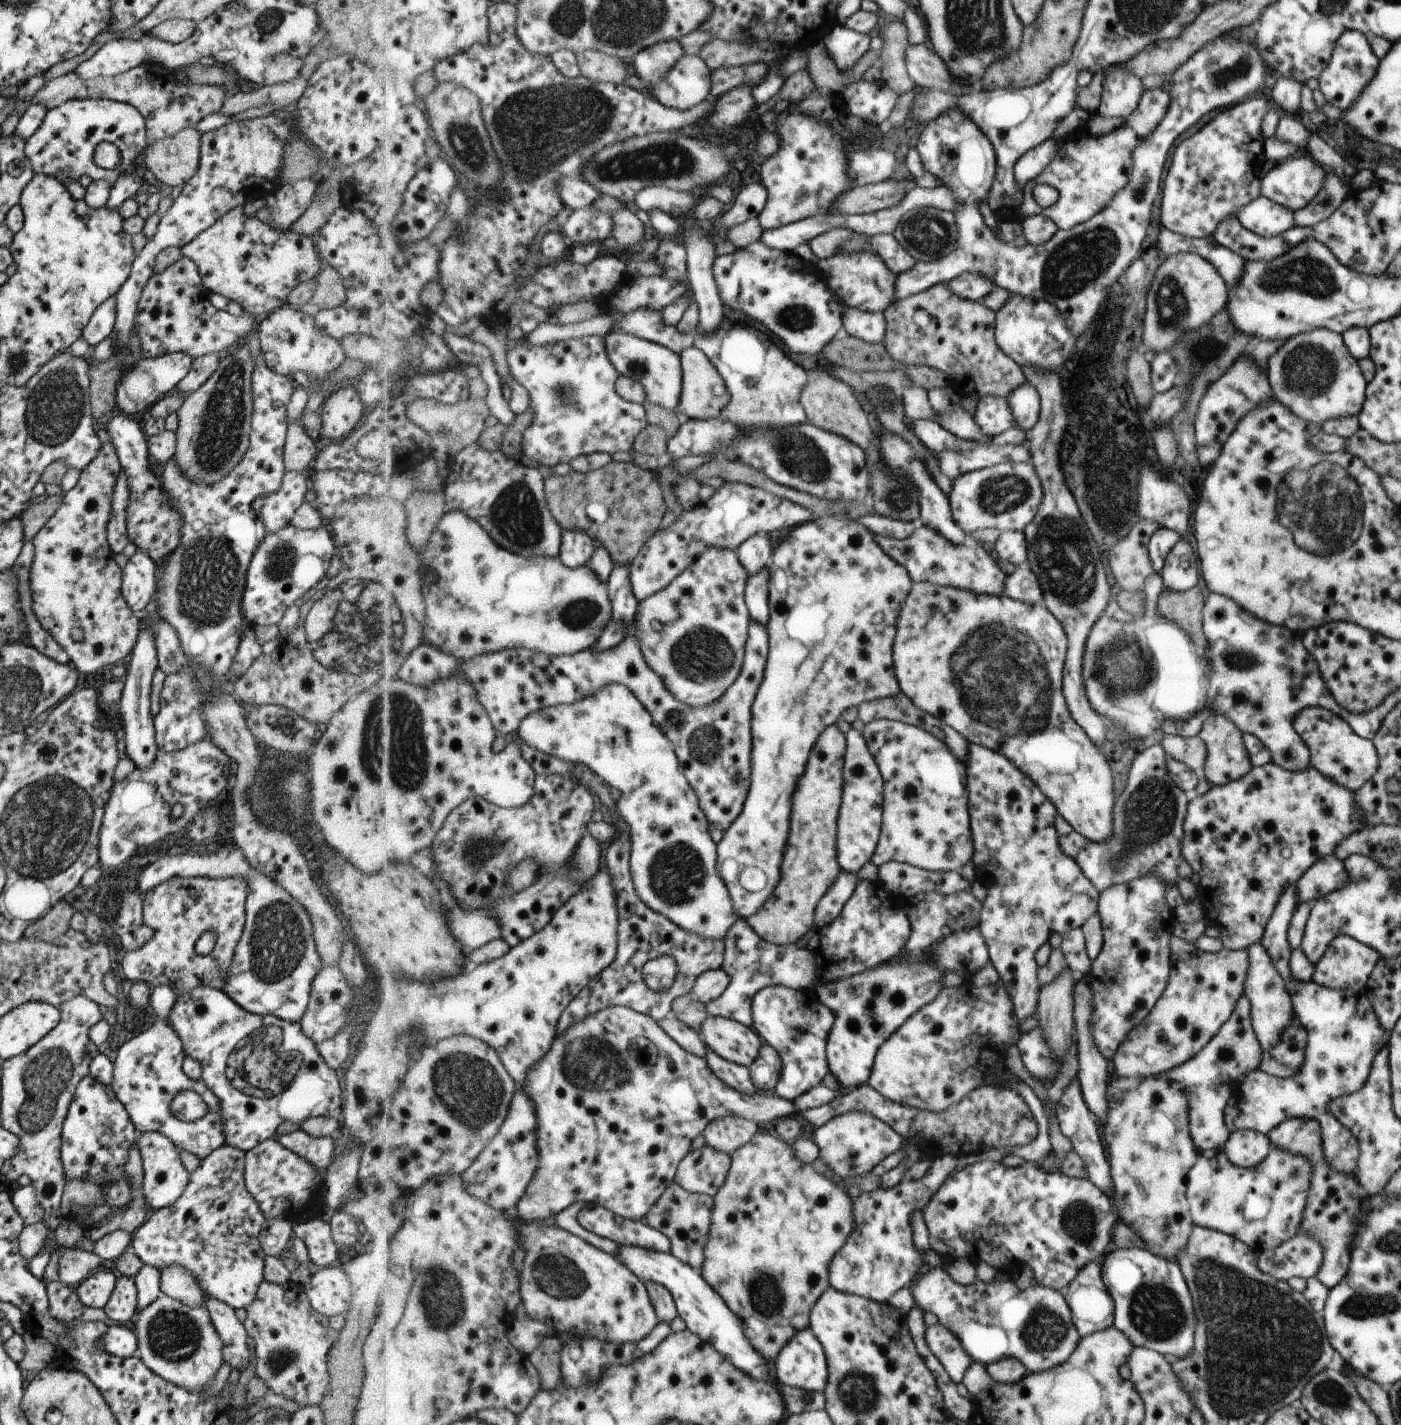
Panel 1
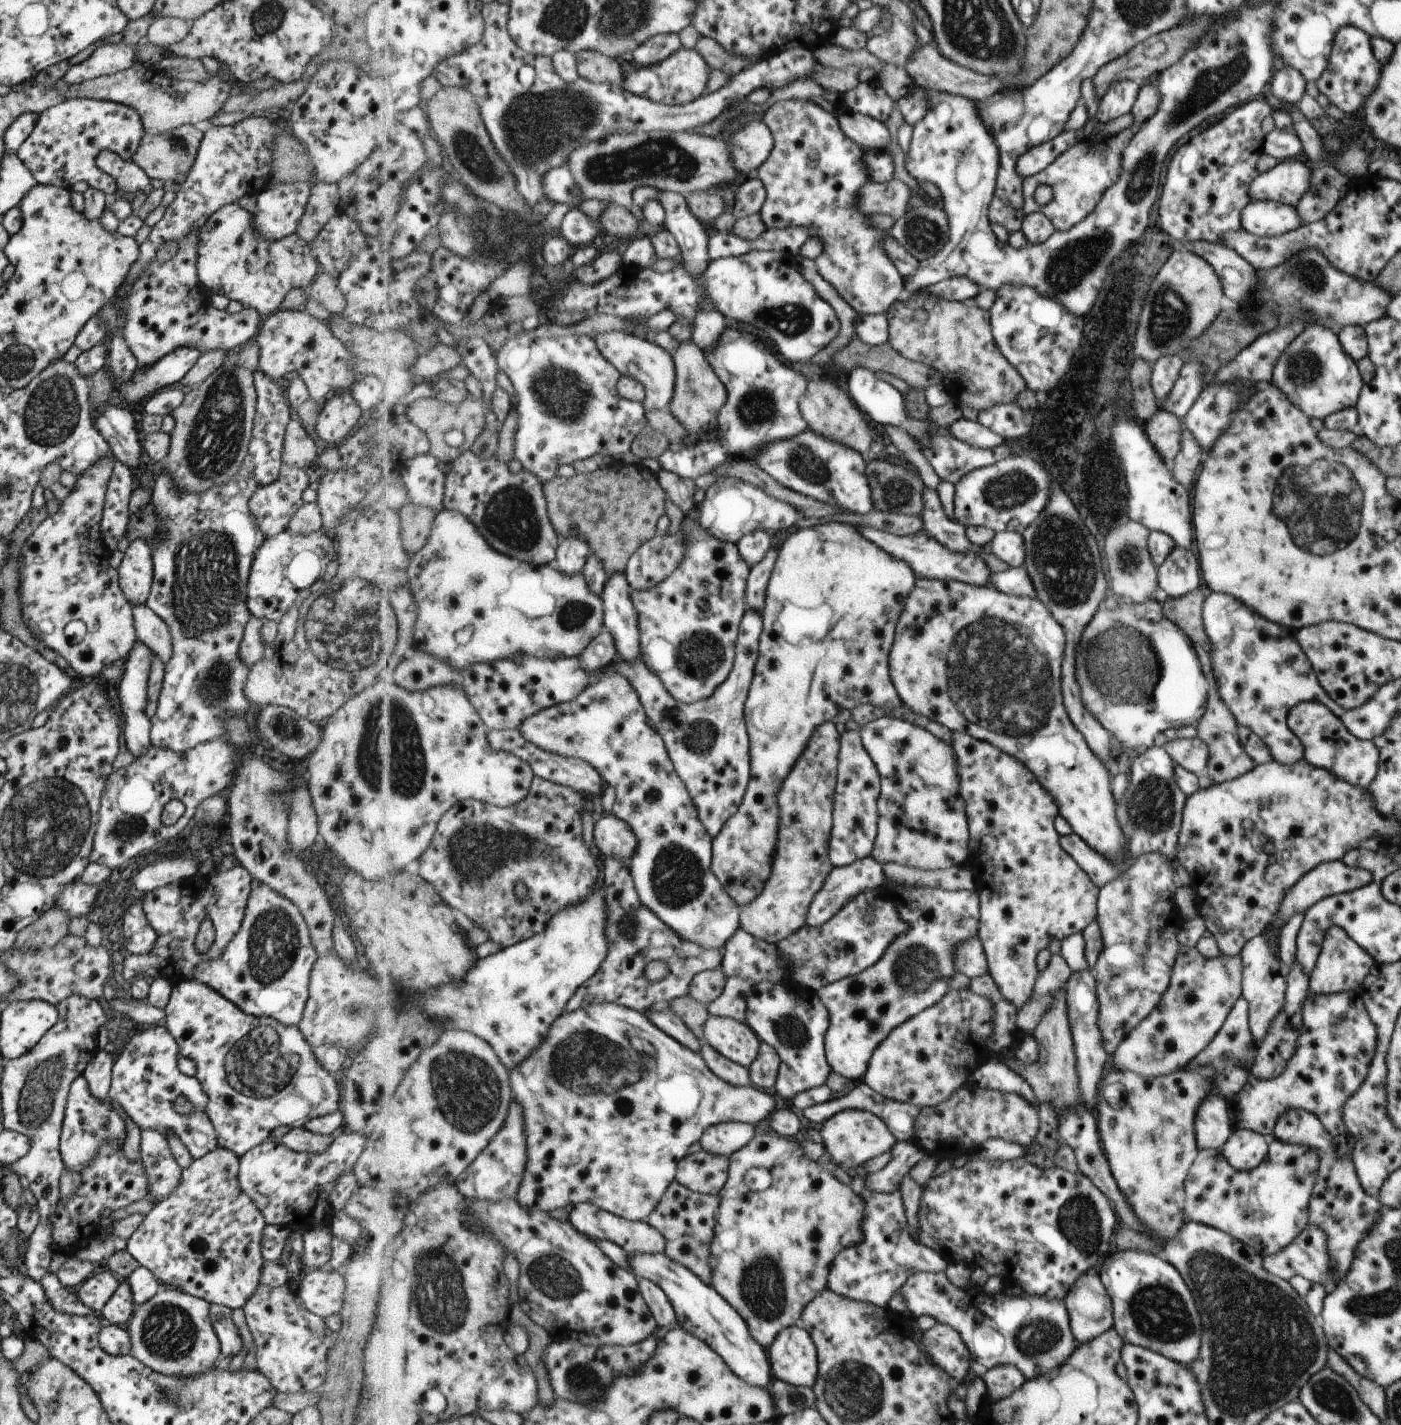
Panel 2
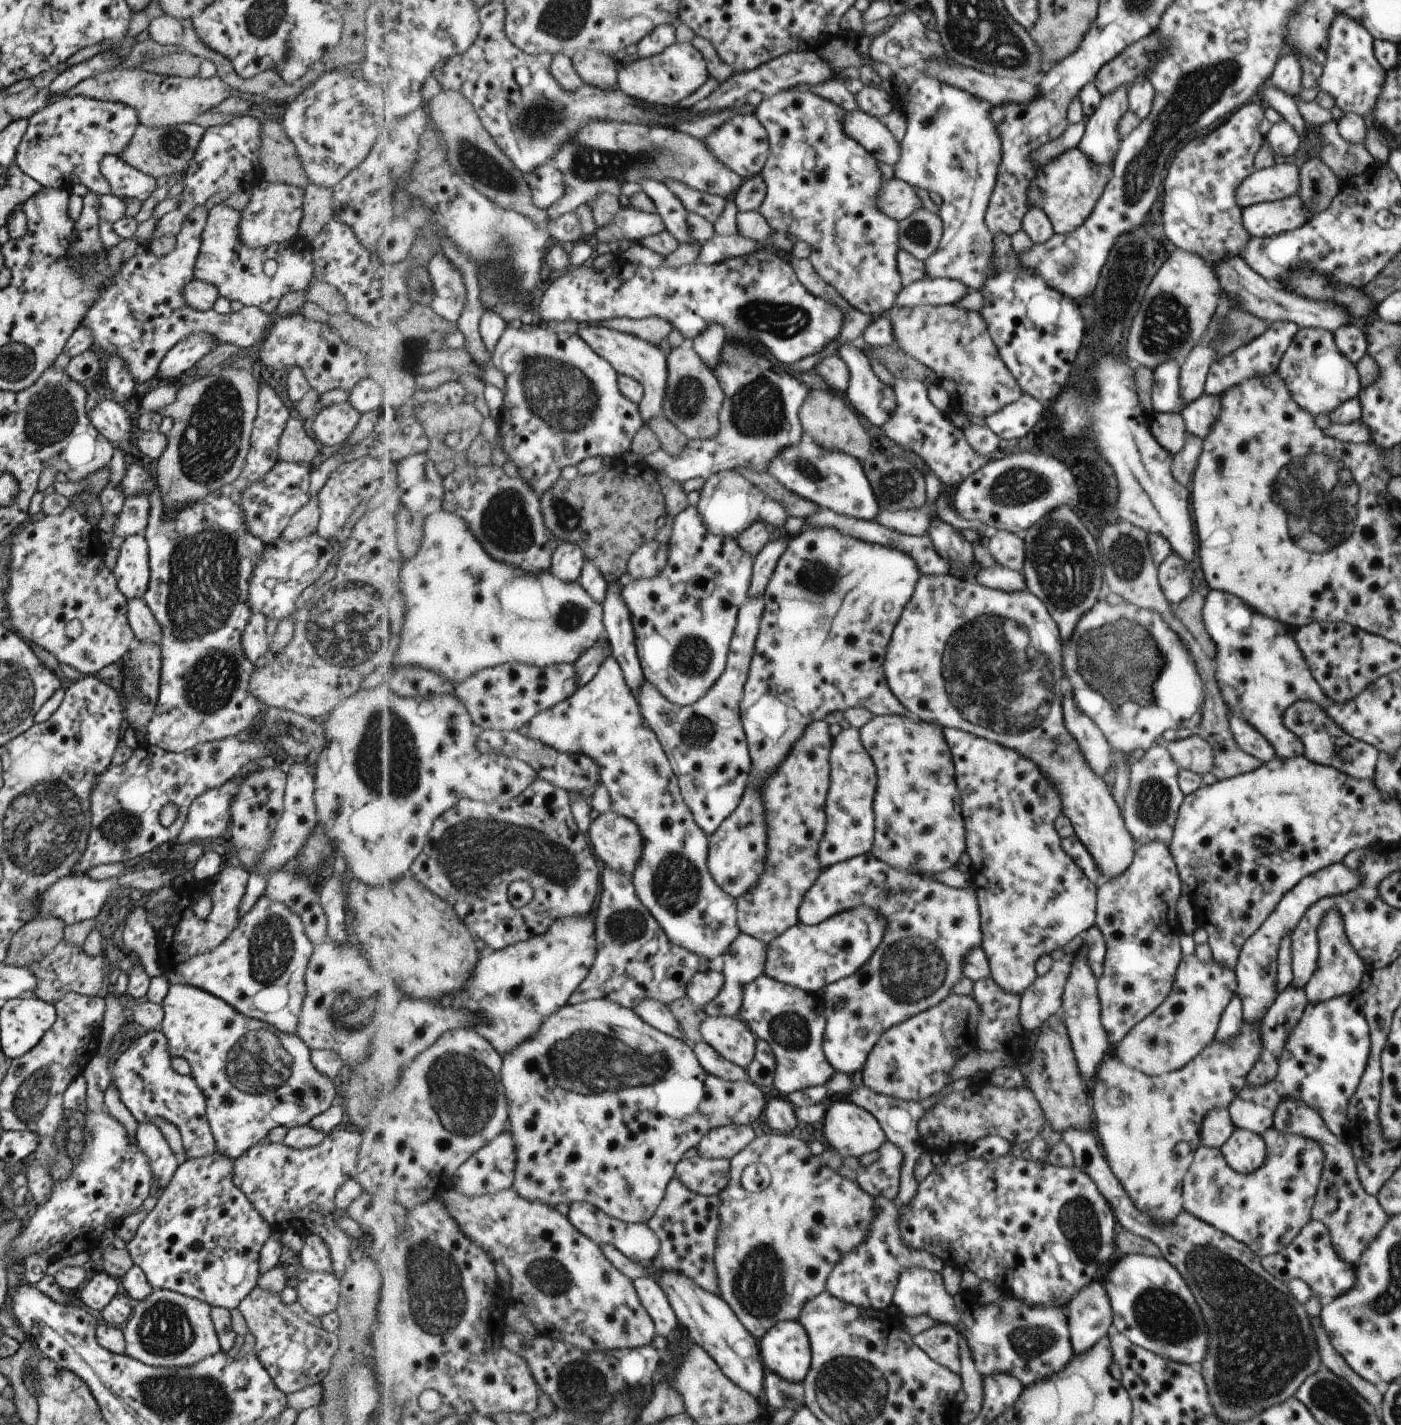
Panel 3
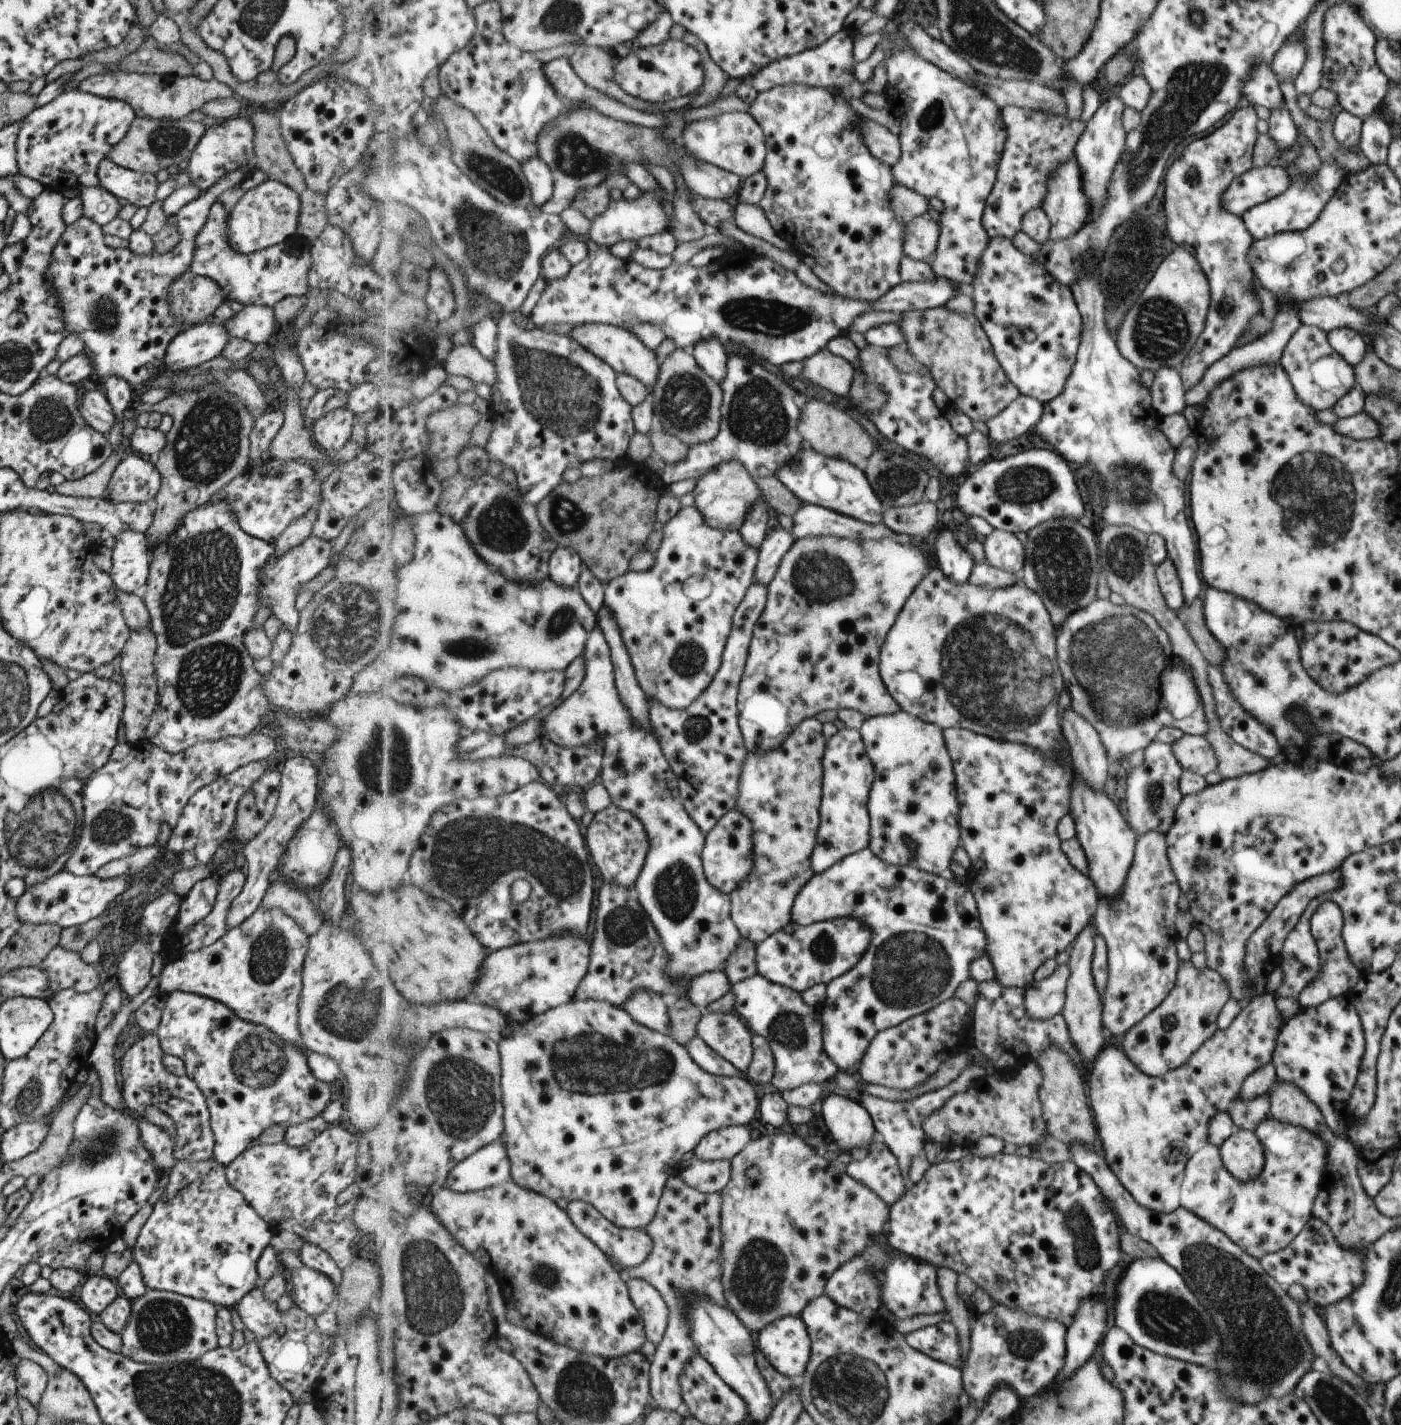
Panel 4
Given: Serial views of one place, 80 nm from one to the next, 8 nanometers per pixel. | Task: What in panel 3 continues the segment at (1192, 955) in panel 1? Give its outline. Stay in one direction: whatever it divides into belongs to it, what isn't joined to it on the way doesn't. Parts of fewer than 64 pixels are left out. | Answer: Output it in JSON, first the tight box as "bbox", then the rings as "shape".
{"bbox":[1112,953,1238,1075],"shape":[[[1195,953],[1184,956],[1177,969],[1177,982],[1172,983],[1173,994],[1169,994],[1169,998],[1165,997],[1165,1002],[1161,1002],[1157,1010],[1153,1009],[1153,1014],[1149,1013],[1149,1018],[1144,1018],[1141,1026],[1137,1026],[1137,1030],[1133,1030],[1133,1034],[1129,1034],[1125,1042],[1119,1041],[1112,1047],[1117,1060],[1133,1070],[1140,1070],[1144,1075],[1162,1075],[1180,1069],[1192,1061],[1214,1040],[1221,1013],[1231,998],[1236,995],[1238,987],[1234,968],[1230,969],[1213,960],[1201,962]]]}

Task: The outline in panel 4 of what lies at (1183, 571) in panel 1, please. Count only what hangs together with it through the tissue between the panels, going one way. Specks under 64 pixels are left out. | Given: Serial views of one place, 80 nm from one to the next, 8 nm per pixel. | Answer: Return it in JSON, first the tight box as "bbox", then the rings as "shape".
{"bbox":[1154,556,1185,612],"shape":[[[1167,556],[1155,567],[1154,573],[1164,601],[1172,611],[1177,612],[1180,606],[1185,603],[1180,578],[1177,574],[1177,566],[1174,566],[1172,560]]]}

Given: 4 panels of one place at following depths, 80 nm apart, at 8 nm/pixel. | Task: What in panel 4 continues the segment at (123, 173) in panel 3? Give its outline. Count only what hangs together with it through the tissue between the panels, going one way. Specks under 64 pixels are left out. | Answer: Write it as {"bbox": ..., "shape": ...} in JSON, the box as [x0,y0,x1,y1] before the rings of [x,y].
{"bbox":[96,157,158,207],"shape":[[[103,157],[97,165],[96,175],[102,189],[112,194],[119,202],[148,207],[154,201],[158,187],[155,175],[140,173],[115,164]]]}

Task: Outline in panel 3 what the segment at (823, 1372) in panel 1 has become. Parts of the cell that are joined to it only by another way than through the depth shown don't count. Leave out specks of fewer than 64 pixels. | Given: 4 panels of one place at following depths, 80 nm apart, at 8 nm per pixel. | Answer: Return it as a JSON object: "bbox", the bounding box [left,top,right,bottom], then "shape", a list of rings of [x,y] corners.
{"bbox":[760,1321,812,1383],"shape":[[[797,1321],[778,1322],[760,1341],[764,1364],[785,1380],[803,1383],[812,1369],[812,1342]]]}

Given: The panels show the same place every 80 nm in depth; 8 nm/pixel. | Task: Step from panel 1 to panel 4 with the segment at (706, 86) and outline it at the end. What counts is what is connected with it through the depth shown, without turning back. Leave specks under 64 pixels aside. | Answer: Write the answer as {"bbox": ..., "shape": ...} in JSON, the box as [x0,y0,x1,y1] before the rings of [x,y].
{"bbox":[616,38,705,103],"shape":[[[673,38],[652,47],[640,47],[625,58],[616,60],[616,81],[631,96],[651,103],[675,100],[679,96],[696,94],[705,82],[704,58],[688,42]]]}

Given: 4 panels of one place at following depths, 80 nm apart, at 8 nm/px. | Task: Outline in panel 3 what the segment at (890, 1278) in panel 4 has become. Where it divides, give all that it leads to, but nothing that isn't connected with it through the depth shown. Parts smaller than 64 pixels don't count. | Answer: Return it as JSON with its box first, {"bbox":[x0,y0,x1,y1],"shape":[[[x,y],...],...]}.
{"bbox":[894,1267,1073,1386],"shape":[[[921,1267],[904,1271],[894,1294],[894,1304],[903,1317],[926,1314],[960,1331],[967,1339],[976,1367],[983,1377],[1009,1373],[1016,1376],[1023,1386],[1031,1386],[1059,1372],[1073,1357],[1067,1316],[1059,1307],[1033,1306],[1005,1295],[997,1302],[977,1302],[967,1308],[961,1299],[961,1294],[952,1295],[947,1290],[942,1273]]]}

